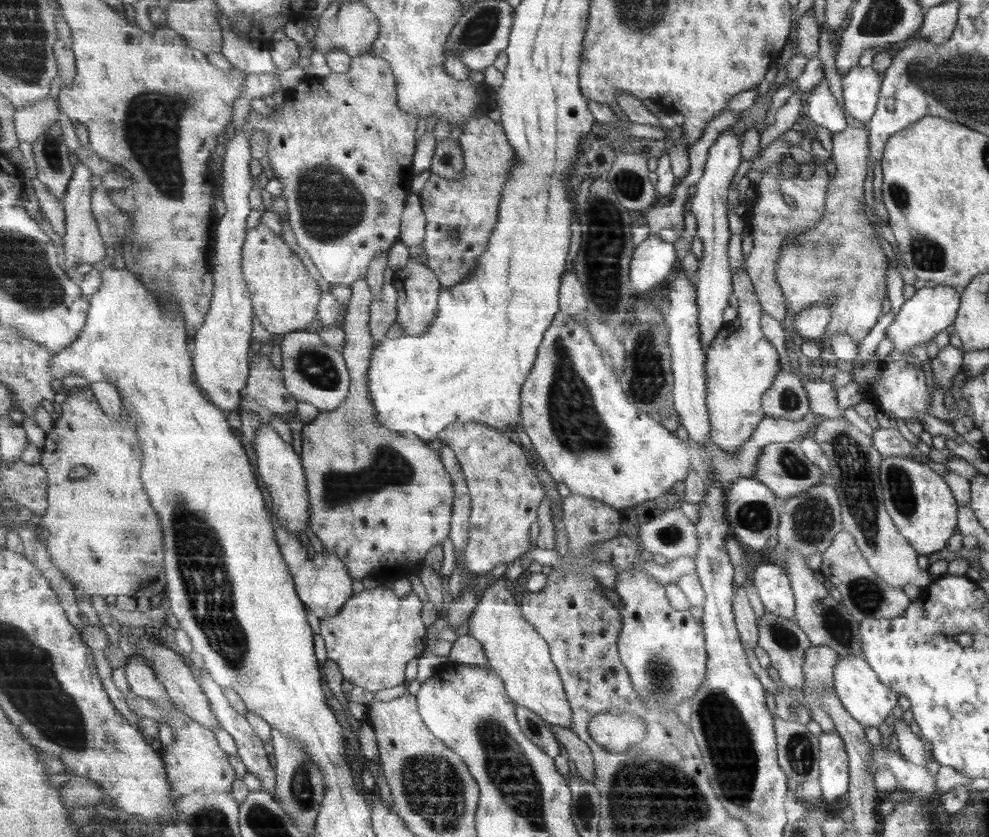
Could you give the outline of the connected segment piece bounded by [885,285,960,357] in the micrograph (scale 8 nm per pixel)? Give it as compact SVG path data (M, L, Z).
M935 285L934 287L921 287L917 289L897 311L897 315L887 327L885 337L890 338L893 349L891 357L901 357L903 351L914 346L923 346L931 341L938 332L944 331L954 321L960 294L951 287Z

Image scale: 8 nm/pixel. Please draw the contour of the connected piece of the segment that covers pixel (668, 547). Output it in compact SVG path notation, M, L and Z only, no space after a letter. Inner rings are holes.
M681 509L665 511L641 525L642 549L652 555L661 554L668 561L681 556L697 560L701 540L698 527Z

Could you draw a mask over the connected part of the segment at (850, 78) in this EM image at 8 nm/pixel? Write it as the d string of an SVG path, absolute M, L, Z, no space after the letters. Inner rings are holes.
M870 66L851 67L841 80L845 112L866 124L876 107L881 86L881 75Z

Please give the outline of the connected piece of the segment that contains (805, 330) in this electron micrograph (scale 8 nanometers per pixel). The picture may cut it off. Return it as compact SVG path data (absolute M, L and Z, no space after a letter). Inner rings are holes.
M819 301L799 311L793 321L793 330L805 341L824 342L824 332L830 317L830 308L825 301Z

